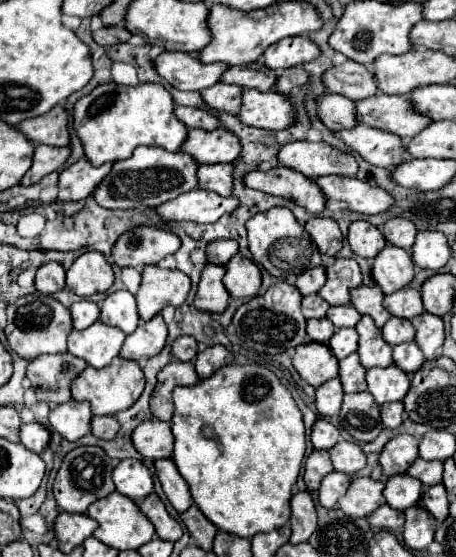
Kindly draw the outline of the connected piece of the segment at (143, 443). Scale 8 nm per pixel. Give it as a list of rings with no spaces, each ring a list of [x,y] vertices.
[[[157,419],[143,421],[133,431],[133,445],[143,457],[149,457],[149,459],[171,457],[173,453],[171,425]]]

